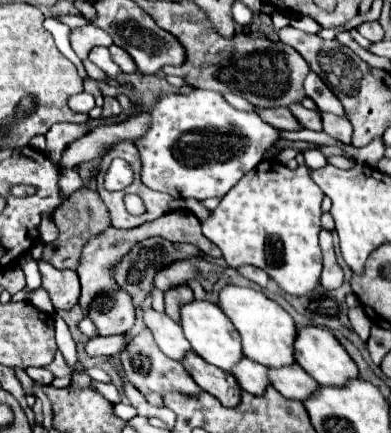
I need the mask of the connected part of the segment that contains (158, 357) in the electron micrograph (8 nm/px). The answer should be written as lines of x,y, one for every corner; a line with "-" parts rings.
142,330
140,334
132,336
132,340
126,344
126,350
122,350
122,366
124,366
128,380
154,406
162,406
162,392
164,390
180,390
184,394
198,394
200,392
196,382
190,378
190,374
186,374
186,370
182,370
182,364
166,358
166,354
162,354
158,350
158,346
154,346
154,338
148,330

